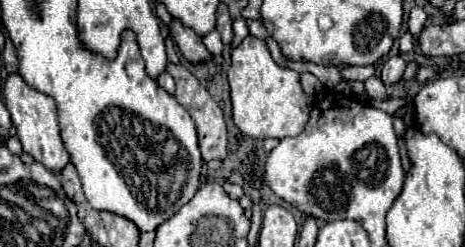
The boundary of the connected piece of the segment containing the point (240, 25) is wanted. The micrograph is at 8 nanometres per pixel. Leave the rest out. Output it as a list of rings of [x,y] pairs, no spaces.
[[[235,19],[235,21],[233,21],[233,43],[231,43],[231,45],[241,43],[247,35],[249,35],[249,29],[247,29],[245,19]]]

